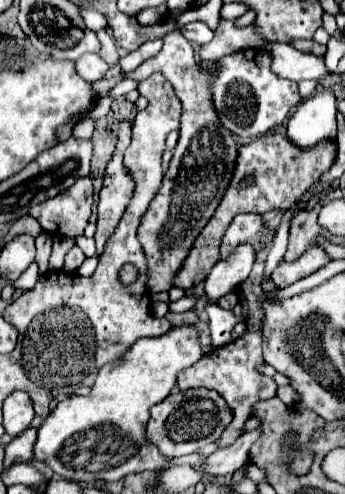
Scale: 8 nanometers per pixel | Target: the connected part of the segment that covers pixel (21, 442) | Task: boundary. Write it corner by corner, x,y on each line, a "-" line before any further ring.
26,428
22,434
12,438
12,442
6,446
4,466
16,462
28,462
34,456
34,440
36,440
36,428

